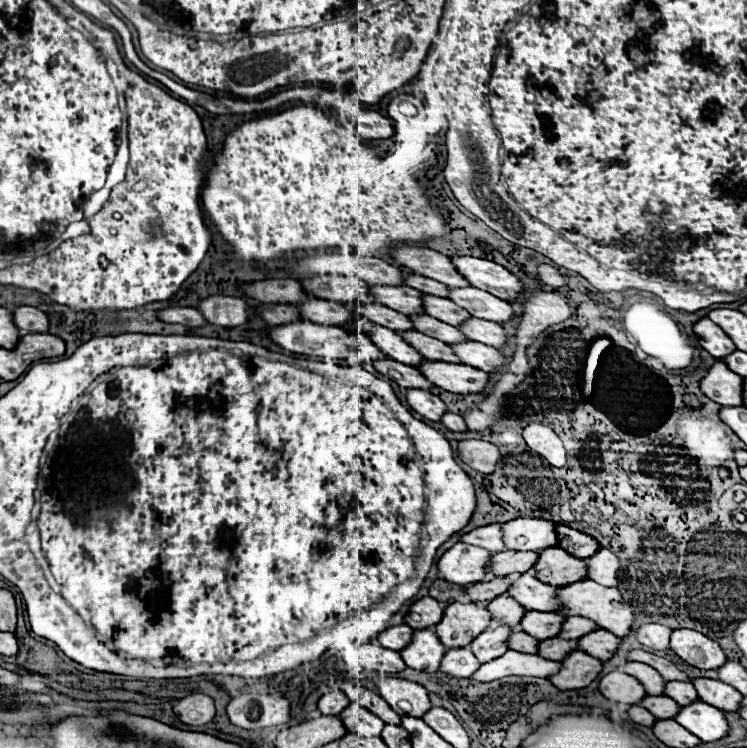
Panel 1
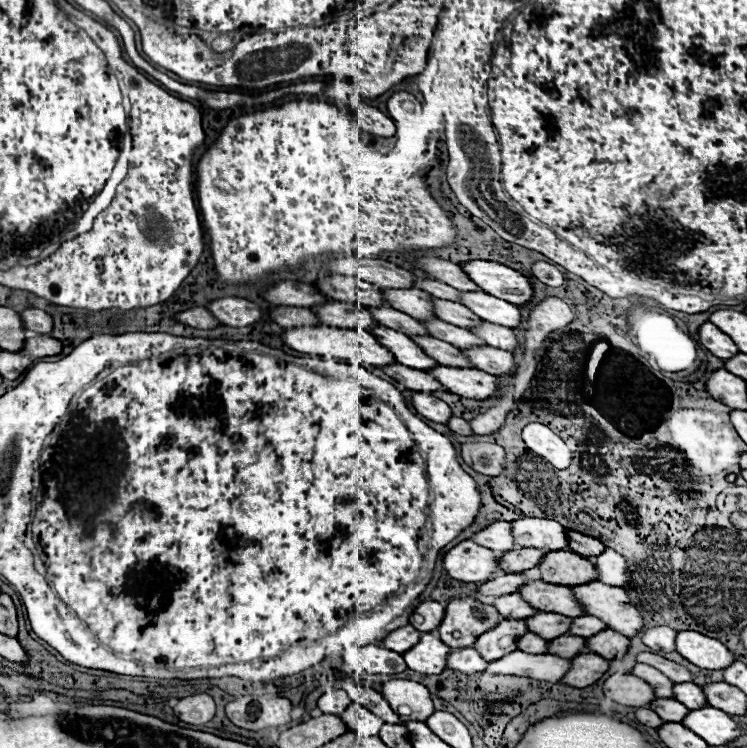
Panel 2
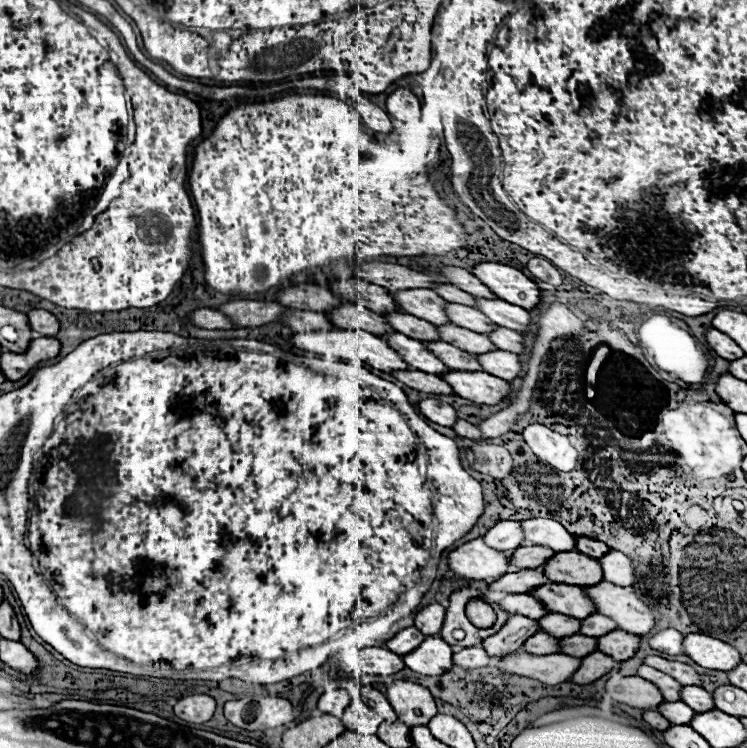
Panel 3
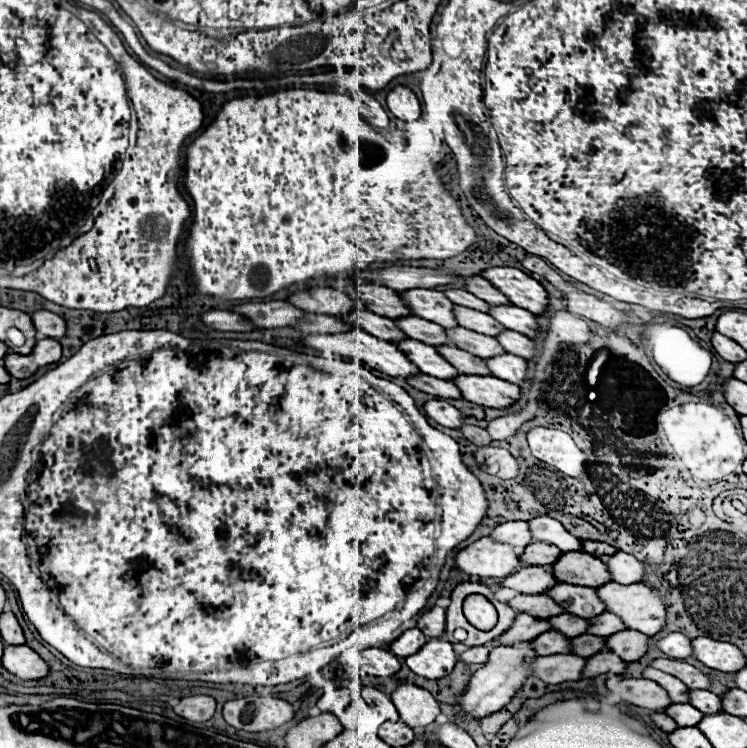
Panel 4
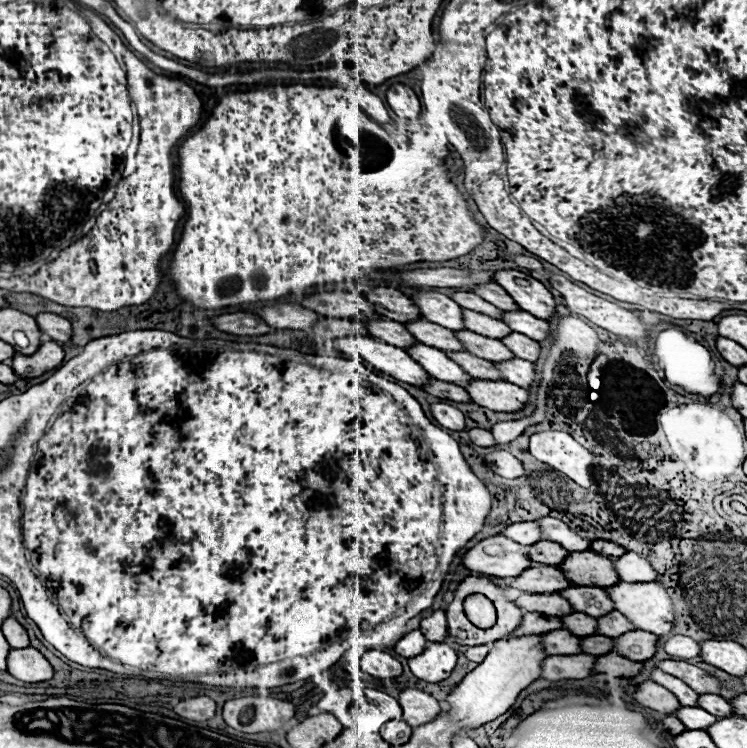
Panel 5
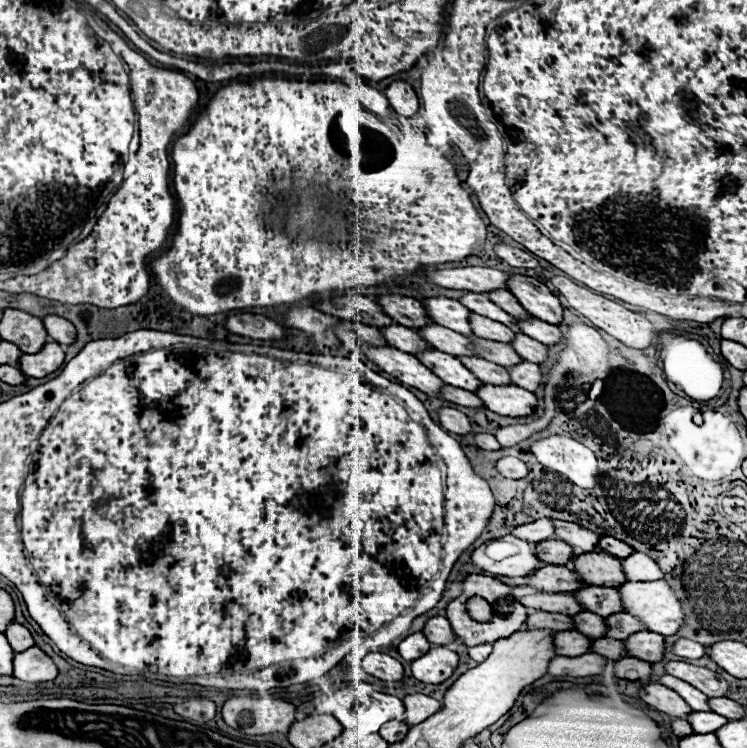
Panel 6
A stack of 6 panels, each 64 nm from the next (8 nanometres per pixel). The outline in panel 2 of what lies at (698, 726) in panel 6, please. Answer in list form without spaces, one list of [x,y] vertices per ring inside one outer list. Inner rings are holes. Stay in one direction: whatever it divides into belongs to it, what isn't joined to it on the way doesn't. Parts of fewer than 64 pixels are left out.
[[[658,698],[650,704],[650,708],[656,710],[656,714],[664,718],[664,722],[682,722],[688,714],[688,708],[684,704],[680,704],[678,700],[670,700],[670,698]]]

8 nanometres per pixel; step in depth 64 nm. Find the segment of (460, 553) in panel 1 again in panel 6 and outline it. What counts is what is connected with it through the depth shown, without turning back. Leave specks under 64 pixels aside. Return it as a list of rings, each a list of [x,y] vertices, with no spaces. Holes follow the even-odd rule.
[[[516,536],[490,540],[472,552],[472,564],[490,576],[528,576],[540,566],[546,566],[536,556],[536,544]]]

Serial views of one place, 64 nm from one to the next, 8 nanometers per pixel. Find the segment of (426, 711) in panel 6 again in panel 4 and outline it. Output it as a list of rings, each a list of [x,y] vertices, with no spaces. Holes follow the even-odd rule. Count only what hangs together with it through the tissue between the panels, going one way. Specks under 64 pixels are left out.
[[[412,684],[398,686],[390,694],[390,698],[398,708],[400,720],[408,722],[408,726],[412,726],[412,728],[424,728],[424,726],[432,724],[436,720],[436,716],[440,714],[440,708],[438,708],[438,702],[434,700],[434,696],[428,690],[416,688]]]

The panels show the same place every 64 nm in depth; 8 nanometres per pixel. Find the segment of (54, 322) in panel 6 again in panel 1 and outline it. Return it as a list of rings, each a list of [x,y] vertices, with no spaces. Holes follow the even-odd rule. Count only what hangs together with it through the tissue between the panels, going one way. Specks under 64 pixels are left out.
[[[20,306],[20,310],[14,310],[14,322],[16,326],[26,334],[44,334],[48,332],[48,316],[42,310]]]

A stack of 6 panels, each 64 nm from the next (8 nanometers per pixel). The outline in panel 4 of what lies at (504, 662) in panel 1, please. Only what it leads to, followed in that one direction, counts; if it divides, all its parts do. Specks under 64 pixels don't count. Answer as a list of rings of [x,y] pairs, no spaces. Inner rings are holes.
[[[576,654],[540,656],[536,662],[532,662],[532,676],[544,678],[544,682],[550,684],[560,684],[566,680],[580,680],[584,666],[586,658]]]

